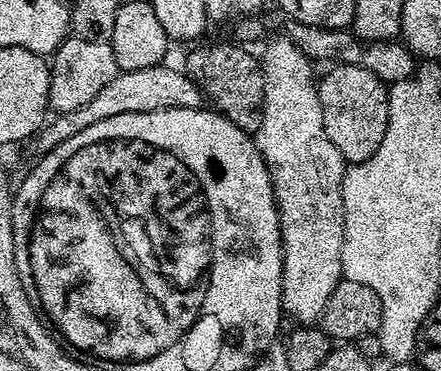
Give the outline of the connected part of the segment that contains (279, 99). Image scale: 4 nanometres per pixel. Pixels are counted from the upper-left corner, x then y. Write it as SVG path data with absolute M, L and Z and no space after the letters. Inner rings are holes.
M289 37L272 39L260 52L261 73L264 74L264 96L261 126L256 133L258 151L269 166L274 187L274 201L278 203L278 221L282 231L282 311L302 326L321 321L324 306L332 290L336 290L342 274L342 175L347 165L324 130L323 108L319 100L317 77L313 63Z

